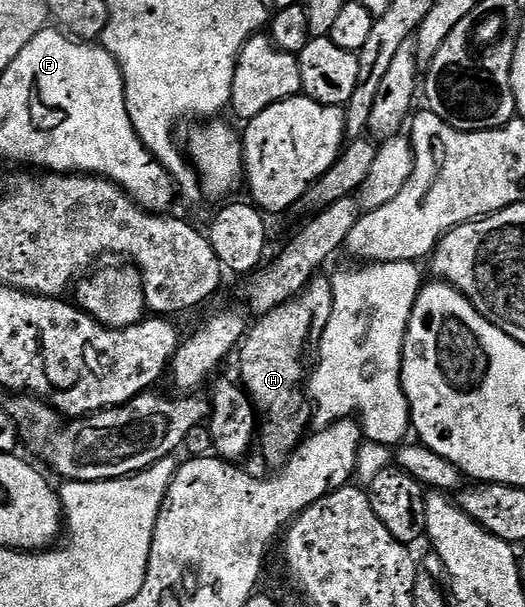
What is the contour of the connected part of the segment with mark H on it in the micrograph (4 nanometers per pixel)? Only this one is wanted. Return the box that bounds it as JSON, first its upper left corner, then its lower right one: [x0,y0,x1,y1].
[236,274,332,469]

